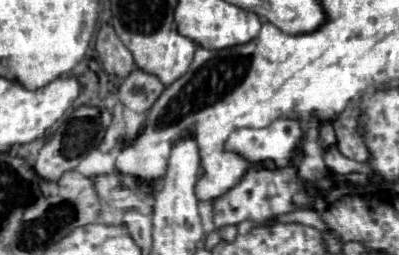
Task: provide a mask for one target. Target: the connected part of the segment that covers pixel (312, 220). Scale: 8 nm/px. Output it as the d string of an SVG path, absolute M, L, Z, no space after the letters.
M294 210L294 212L286 214L286 216L278 216L276 220L278 220L278 222L282 222L282 224L298 222L298 224L312 226L312 228L318 228L318 230L328 230L328 226L322 222L322 218L320 218L314 210Z

